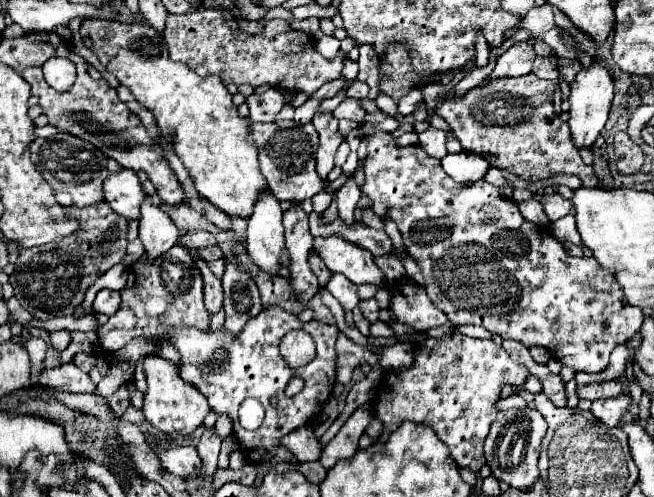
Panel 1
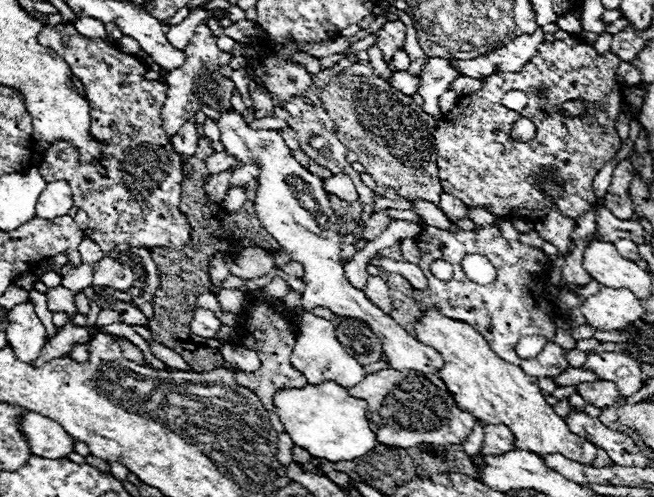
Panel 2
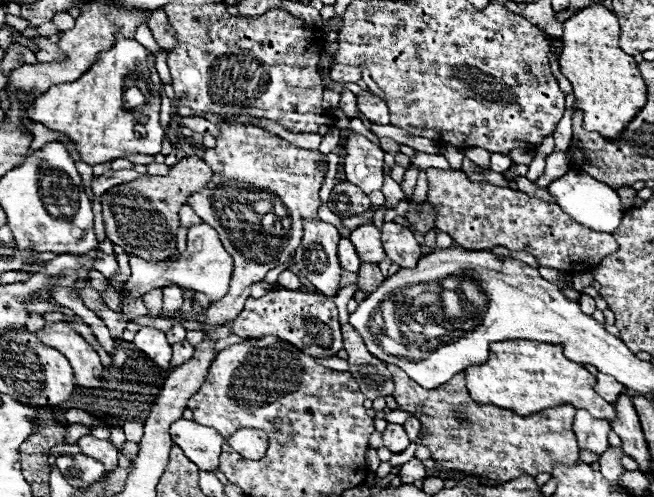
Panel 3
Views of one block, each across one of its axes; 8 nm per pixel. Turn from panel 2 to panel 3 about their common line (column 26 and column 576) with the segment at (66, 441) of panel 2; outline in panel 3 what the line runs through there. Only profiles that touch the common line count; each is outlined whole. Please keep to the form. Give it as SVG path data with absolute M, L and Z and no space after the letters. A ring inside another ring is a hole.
M576 410L574 426L572 426L580 450L602 454L608 448L608 432L612 430L606 420L592 418L586 410Z

